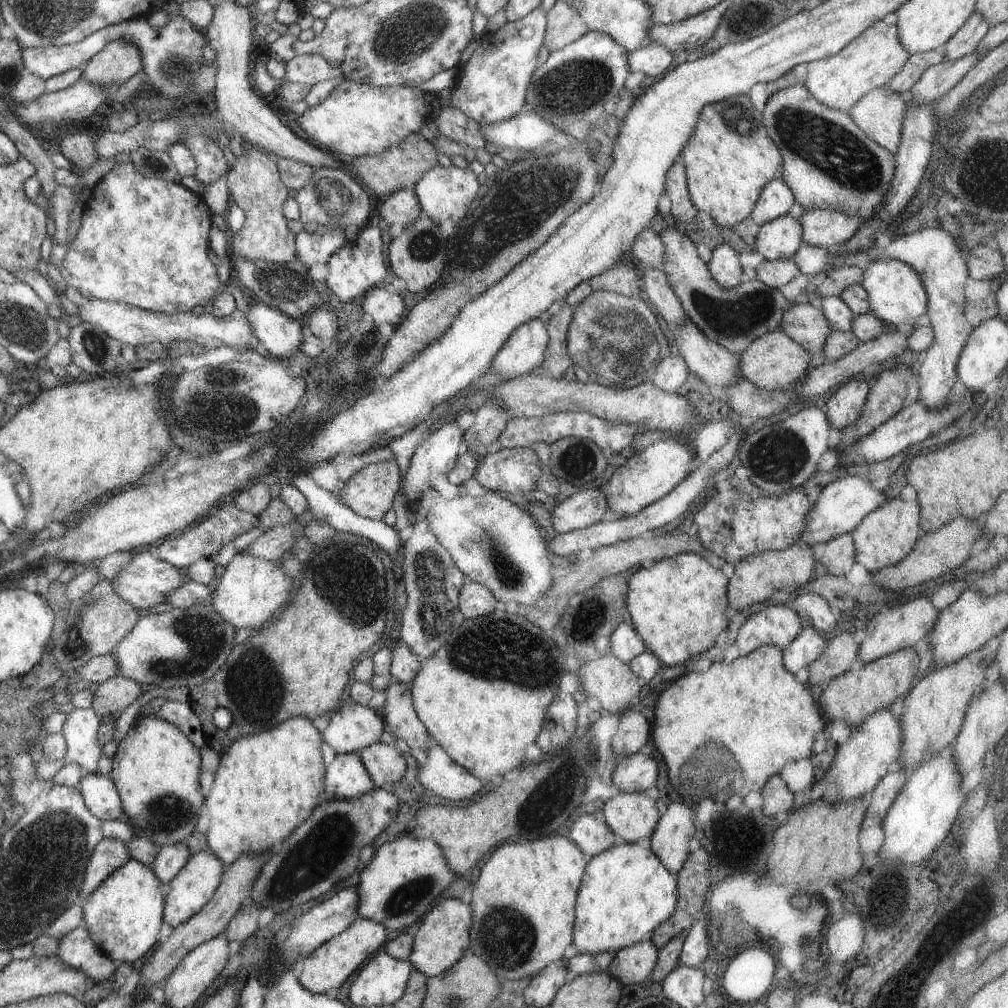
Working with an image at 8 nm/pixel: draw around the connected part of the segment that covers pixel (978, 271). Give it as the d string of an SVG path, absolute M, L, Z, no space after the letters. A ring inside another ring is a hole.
M979 244L969 250L965 257L968 278L975 281L991 281L1005 272L1002 254L992 244Z

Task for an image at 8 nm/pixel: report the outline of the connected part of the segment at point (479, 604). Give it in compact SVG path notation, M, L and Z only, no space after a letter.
M468 581L461 586L458 594L458 608L463 618L485 616L499 606L493 594L482 585Z

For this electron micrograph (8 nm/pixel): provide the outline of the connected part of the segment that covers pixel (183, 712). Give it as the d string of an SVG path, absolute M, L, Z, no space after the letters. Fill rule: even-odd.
M166 701L164 704L161 704L156 712L146 708L145 711L153 718L159 718L159 720L169 722L169 724L175 726L195 748L201 749L206 745L201 724L197 716L191 711L188 702Z

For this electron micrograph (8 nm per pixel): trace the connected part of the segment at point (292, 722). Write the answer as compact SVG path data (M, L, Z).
M293 716L293 718L289 718L279 725L273 726L273 728L269 728L269 730L259 732L259 734L251 734L251 736L237 738L237 740L227 748L227 752L219 758L217 769L211 782L211 788L209 788L207 796L204 797L205 810L207 810L207 818L209 818L209 826L207 826L207 832L205 832L204 836L207 847L211 849L213 855L222 862L223 868L228 867L243 853L257 855L258 853L276 850L277 845L281 841L284 841L293 830L311 814L311 811L317 806L317 798L319 798L319 794L321 794L321 790L323 790L325 765L322 760L321 743L320 733L313 727L309 719L303 716Z

